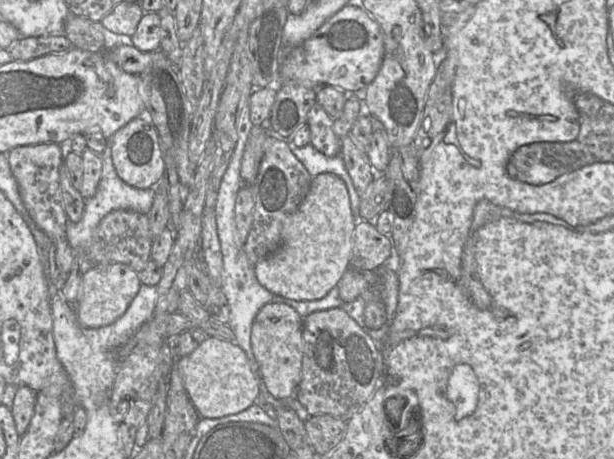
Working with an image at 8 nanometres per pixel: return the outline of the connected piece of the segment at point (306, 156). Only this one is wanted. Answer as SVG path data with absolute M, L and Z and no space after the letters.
M291 139L286 141L288 141L293 154L313 178L321 173L332 173L344 181L349 193L352 214L355 219L359 220L360 196L355 190L342 156L339 154L329 157L319 152L311 144L304 147L297 147Z

